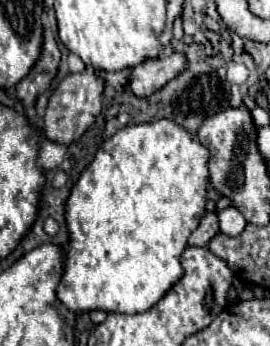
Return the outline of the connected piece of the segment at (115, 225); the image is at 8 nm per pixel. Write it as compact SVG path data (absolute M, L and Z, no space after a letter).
M153 120L131 124L101 144L95 160L81 172L67 200L65 218L69 226L69 248L57 298L73 312L105 310L135 314L149 310L181 276L181 254L187 238L205 216L207 192L211 188L207 148L199 144L181 124Z

